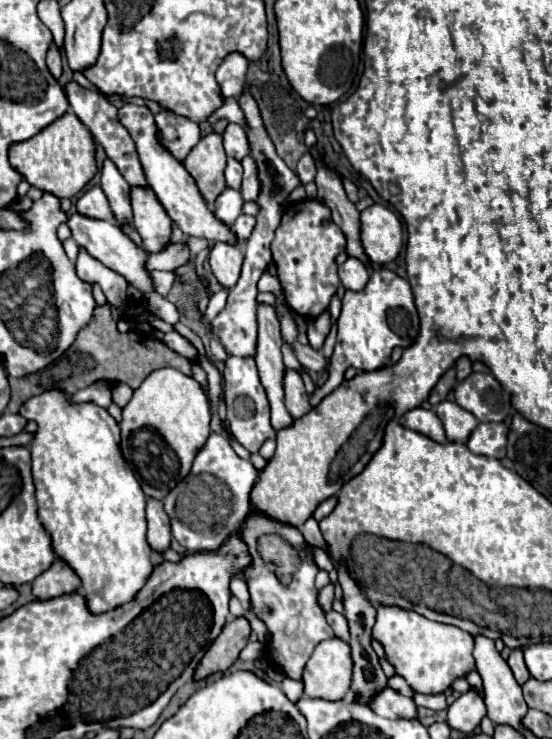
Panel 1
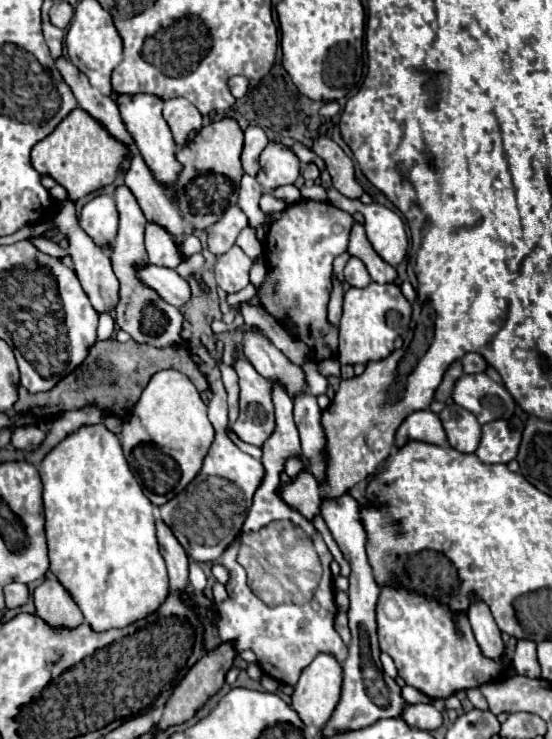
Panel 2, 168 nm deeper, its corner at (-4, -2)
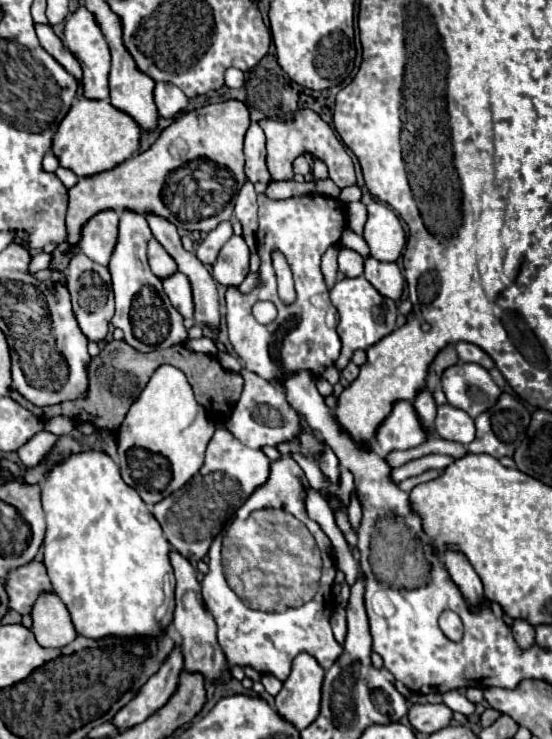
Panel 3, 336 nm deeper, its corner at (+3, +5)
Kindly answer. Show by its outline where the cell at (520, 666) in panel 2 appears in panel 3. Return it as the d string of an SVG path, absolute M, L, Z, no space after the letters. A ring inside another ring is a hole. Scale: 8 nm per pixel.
M527 620L513 622L513 636L521 648L529 648L535 642L535 628Z

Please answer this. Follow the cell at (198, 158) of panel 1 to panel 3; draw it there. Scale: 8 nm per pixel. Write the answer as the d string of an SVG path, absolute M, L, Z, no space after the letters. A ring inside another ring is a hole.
M225 100L219 104L207 104L203 108L183 112L179 118L175 118L161 134L159 138L141 154L135 154L133 158L121 162L119 166L81 178L71 190L69 190L69 210L67 210L67 244L75 246L81 240L81 228L87 224L89 218L103 210L115 210L115 212L139 212L139 214L155 214L177 228L183 230L201 230L211 232L219 222L231 220L233 216L233 200L235 194L241 190L241 186L247 182L245 176L245 156L243 156L243 140L245 132L251 126L249 108L241 100Z

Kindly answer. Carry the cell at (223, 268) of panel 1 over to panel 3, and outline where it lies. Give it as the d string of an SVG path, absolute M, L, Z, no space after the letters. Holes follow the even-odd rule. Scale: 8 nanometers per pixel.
M231 236L213 264L213 278L223 286L239 286L249 274L249 246L243 236Z

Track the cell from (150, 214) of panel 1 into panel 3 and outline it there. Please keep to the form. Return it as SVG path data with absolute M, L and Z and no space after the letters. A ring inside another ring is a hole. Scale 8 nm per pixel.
M151 240L149 242L149 264L151 264L151 270L157 278L169 278L177 272L177 264L173 262L173 258L167 254L167 250L157 242L157 240Z

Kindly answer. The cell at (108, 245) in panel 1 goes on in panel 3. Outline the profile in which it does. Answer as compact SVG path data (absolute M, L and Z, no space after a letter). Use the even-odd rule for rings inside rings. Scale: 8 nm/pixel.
M177 272L173 278L163 280L163 288L171 300L171 304L181 312L183 318L193 318L193 294L191 294L191 282L185 274Z

